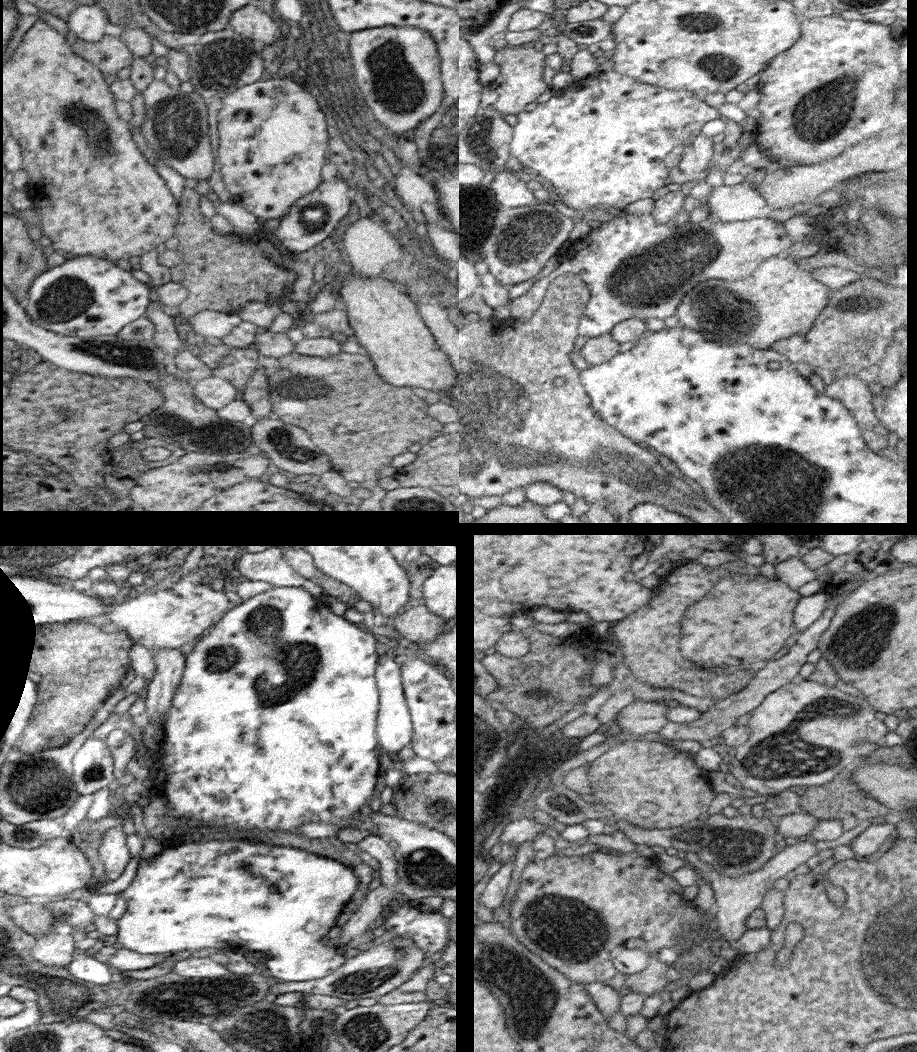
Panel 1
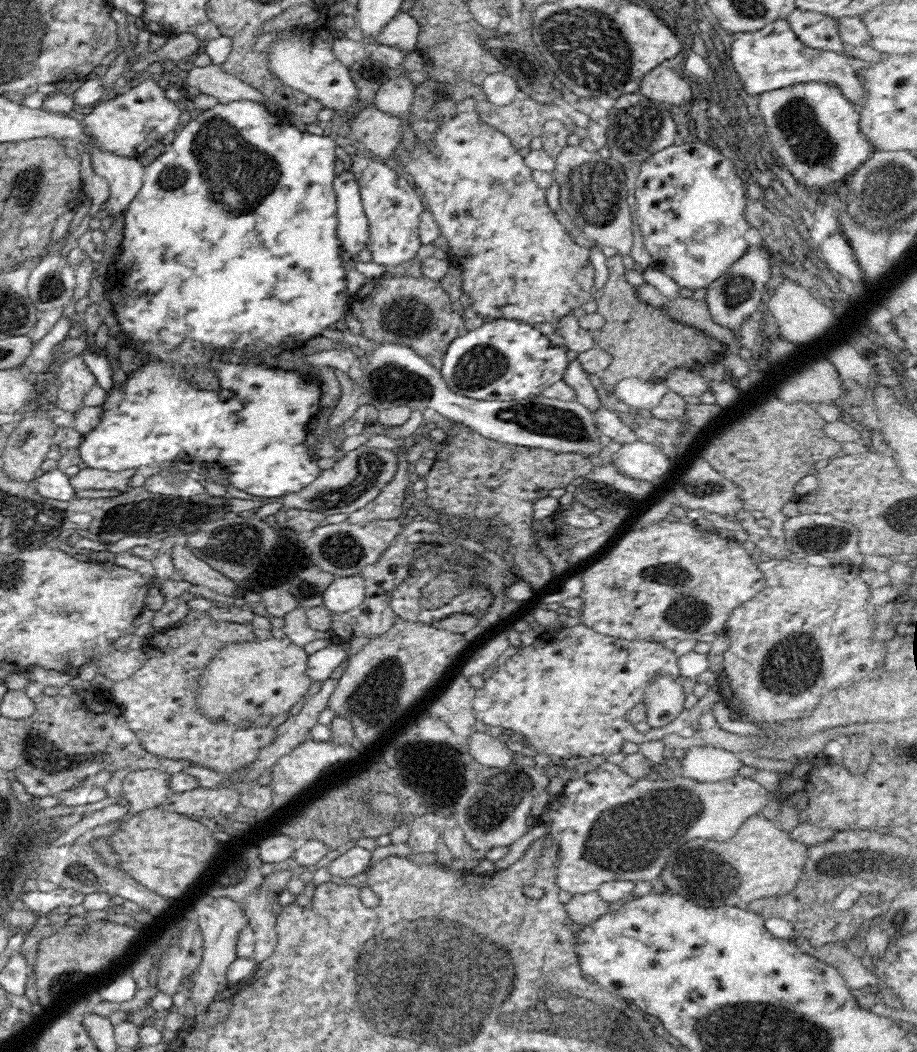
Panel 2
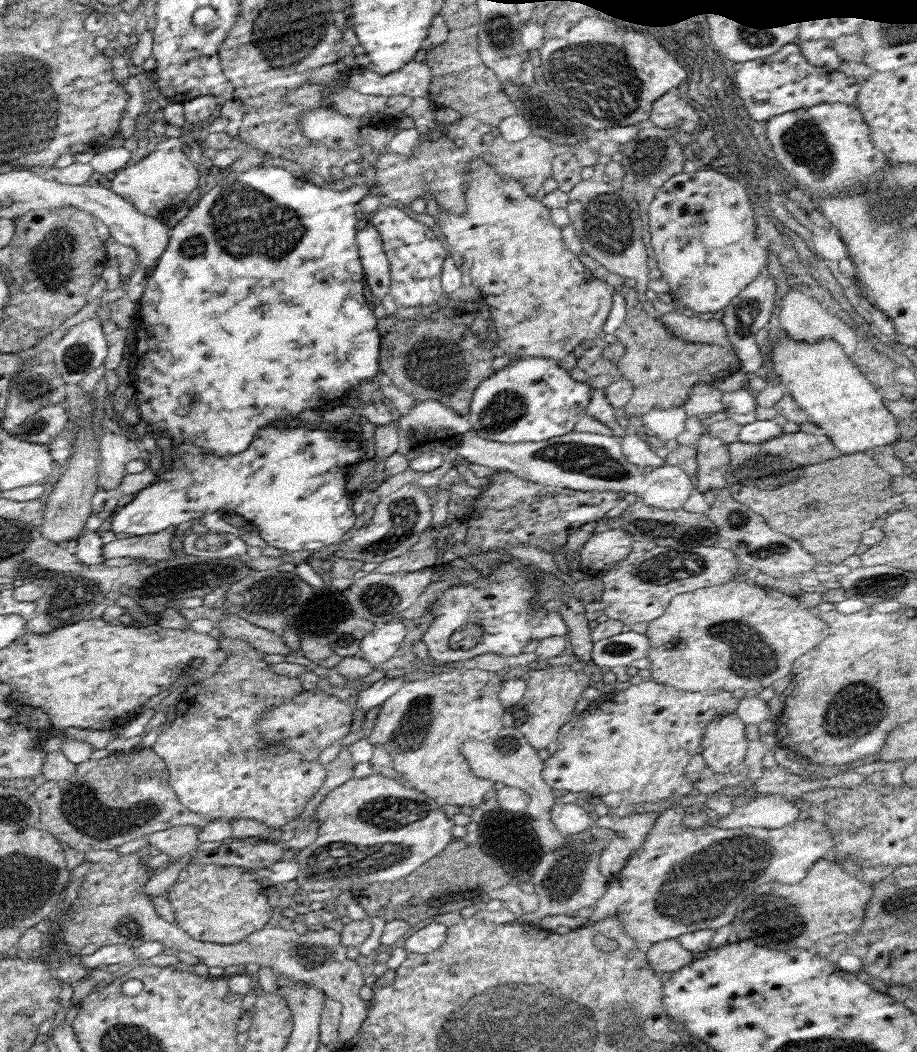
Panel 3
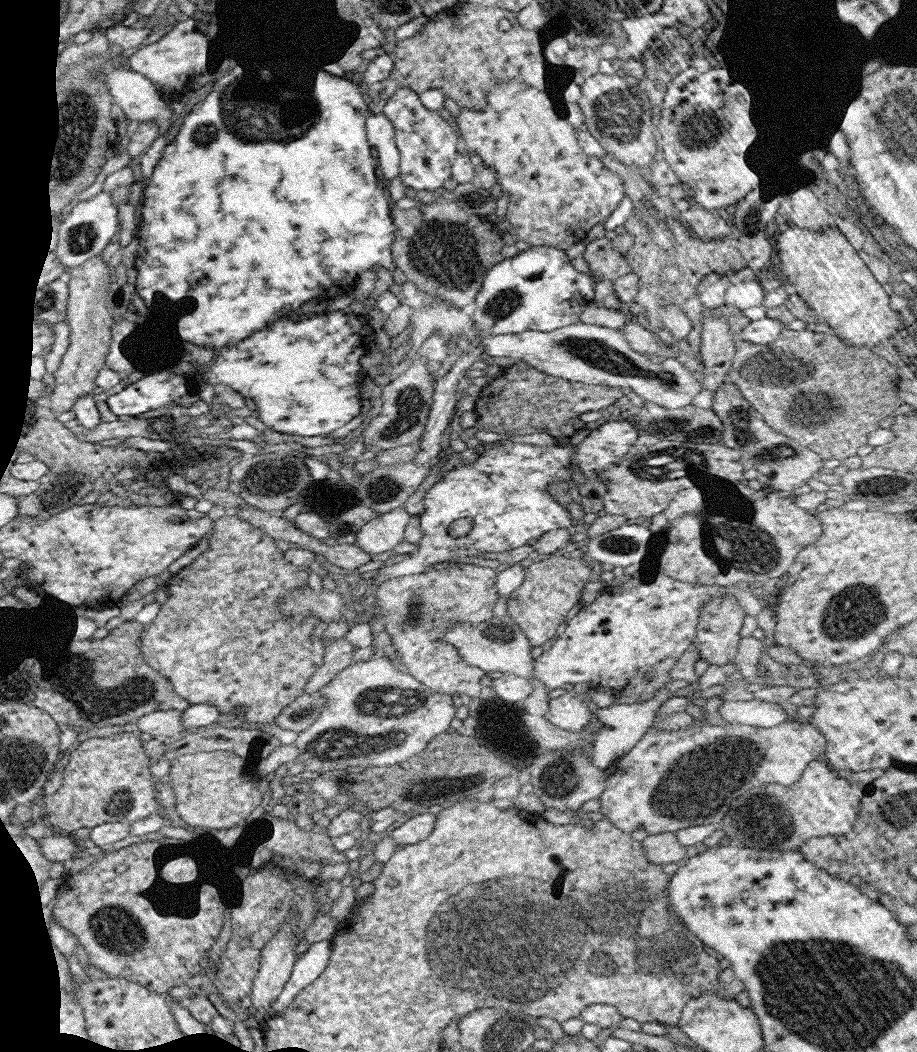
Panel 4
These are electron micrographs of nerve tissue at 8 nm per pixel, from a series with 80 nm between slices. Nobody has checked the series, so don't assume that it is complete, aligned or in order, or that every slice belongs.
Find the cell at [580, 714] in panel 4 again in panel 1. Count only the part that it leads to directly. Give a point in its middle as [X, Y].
[510, 192]

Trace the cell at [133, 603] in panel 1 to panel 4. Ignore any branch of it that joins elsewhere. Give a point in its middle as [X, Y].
[172, 64]

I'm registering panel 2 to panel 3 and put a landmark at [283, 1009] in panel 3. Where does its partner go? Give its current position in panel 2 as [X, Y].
[193, 921]

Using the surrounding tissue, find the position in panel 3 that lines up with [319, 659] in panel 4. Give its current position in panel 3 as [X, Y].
[321, 773]

